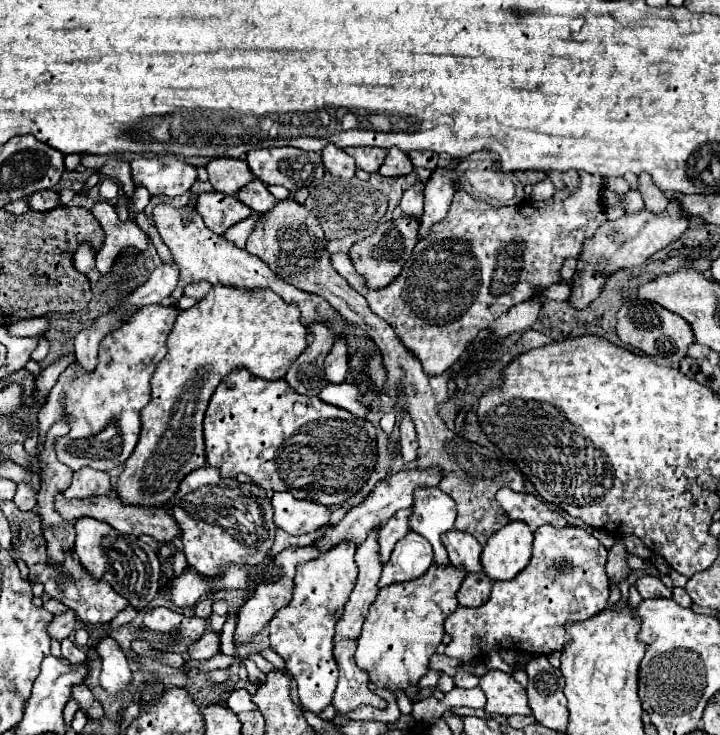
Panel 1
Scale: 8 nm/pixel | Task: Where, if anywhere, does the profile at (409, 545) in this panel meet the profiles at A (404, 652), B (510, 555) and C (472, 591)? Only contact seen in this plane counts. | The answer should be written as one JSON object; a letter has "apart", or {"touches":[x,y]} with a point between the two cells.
{"A":{"touches":[407,580]},"B":"apart","C":"apart"}

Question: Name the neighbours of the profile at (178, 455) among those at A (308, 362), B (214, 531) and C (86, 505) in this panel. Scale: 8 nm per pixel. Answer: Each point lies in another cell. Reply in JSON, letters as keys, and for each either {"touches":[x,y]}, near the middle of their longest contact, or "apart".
{"A":{"touches":[293,359]},"B":{"touches":[185,476]},"C":{"touches":[135,505]}}

